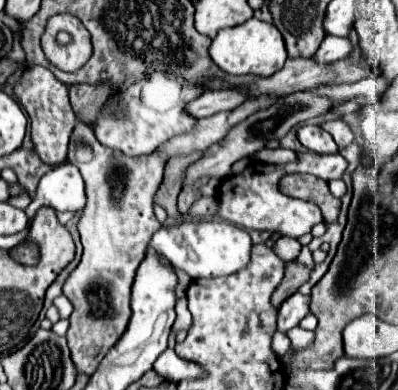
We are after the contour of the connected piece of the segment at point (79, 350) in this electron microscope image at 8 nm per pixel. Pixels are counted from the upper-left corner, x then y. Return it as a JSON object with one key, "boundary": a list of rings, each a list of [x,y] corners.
{"boundary":[[[80,120],[70,138],[68,160],[82,172],[88,204],[78,222],[84,246],[82,260],[64,284],[64,296],[74,306],[66,338],[76,370],[80,374],[94,374],[104,354],[126,330],[132,280],[146,256],[152,234],[160,228],[152,210],[152,198],[162,182],[164,162],[156,154],[126,158],[116,150],[106,150],[96,140],[92,128]]]}

